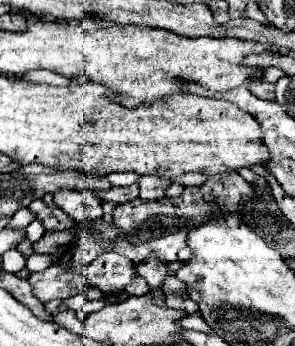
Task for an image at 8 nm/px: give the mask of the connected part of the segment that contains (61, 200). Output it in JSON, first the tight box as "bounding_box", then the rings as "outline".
{"bounding_box":[54,190,102,224],"outline":[[[60,190],[54,194],[54,204],[68,212],[78,224],[88,224],[102,218],[102,200],[92,190]]]}

